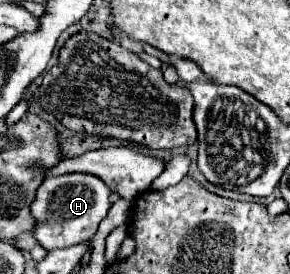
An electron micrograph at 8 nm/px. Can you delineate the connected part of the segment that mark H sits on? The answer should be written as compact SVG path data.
M63 174L43 180L31 204L37 242L45 250L89 242L95 236L99 222L107 216L111 208L109 194L111 190L107 188L107 184L103 184L103 180L95 178L93 174Z

